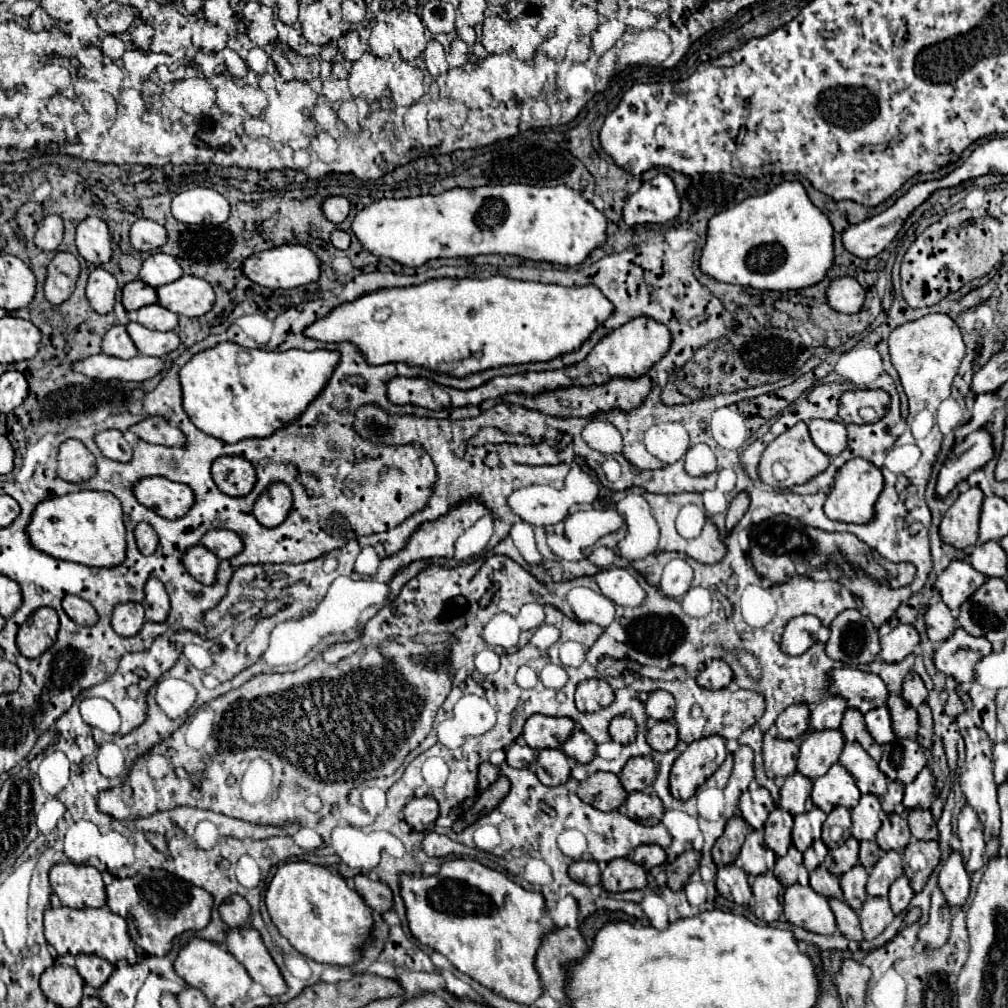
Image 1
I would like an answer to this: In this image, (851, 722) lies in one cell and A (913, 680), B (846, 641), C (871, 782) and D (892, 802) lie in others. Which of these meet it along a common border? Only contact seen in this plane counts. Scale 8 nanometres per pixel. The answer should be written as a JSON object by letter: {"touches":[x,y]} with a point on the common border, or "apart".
{"A":"apart","B":"apart","C":{"touches":[863,750]},"D":"apart"}

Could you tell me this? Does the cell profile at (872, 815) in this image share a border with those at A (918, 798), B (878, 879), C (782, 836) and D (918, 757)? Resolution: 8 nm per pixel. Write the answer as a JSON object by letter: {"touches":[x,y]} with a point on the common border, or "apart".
{"A":"apart","B":"apart","C":"apart","D":"apart"}

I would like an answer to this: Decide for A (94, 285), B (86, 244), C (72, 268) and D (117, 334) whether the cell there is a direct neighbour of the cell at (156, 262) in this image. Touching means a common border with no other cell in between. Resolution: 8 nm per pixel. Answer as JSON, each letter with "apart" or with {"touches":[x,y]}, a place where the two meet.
{"A":"apart","B":"apart","C":"apart","D":"apart"}

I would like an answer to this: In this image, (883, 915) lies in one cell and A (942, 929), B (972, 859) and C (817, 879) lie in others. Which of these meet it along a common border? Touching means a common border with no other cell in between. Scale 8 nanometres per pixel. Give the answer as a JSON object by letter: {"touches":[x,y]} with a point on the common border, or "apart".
{"A":"apart","B":"apart","C":"apart"}

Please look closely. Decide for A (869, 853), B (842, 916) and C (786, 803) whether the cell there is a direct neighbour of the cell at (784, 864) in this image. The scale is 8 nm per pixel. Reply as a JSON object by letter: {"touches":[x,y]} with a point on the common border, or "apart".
{"A":"apart","B":"apart","C":"apart"}

